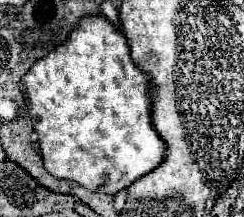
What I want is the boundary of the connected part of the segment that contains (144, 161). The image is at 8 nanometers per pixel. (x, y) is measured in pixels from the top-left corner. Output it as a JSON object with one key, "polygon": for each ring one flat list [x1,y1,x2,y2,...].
{"polygon":[[86,16,86,20,82,20,82,24,78,24,78,28,74,28,74,32,70,32,66,44,60,44,54,52,48,52,44,58,36,60,30,68,30,72,26,72,26,76,22,76,20,82,20,90,26,94,26,110,28,116,32,118,32,126,34,132,38,134,38,146,40,146,40,156,44,162,46,172,50,172,54,178,60,180,72,180,84,188,96,190,96,192,106,192,106,194,116,194,122,188,128,188,134,180,142,178,144,174,152,172,166,156,166,144,164,140,156,134,156,130,152,128,152,116,150,116,150,82,148,82,148,74,138,70,138,66,132,62,130,58,130,46,126,36,106,18,106,16]]}

